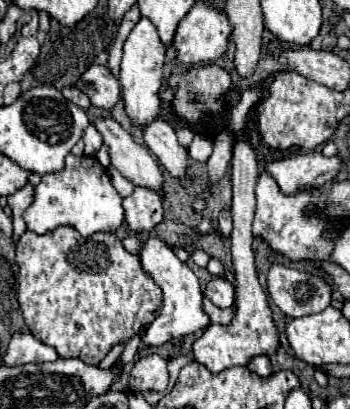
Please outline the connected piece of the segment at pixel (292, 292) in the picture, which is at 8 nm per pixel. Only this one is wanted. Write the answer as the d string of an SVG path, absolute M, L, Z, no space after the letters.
M283 264L271 266L267 290L271 300L289 318L323 312L331 304L331 286L319 274L299 272Z

